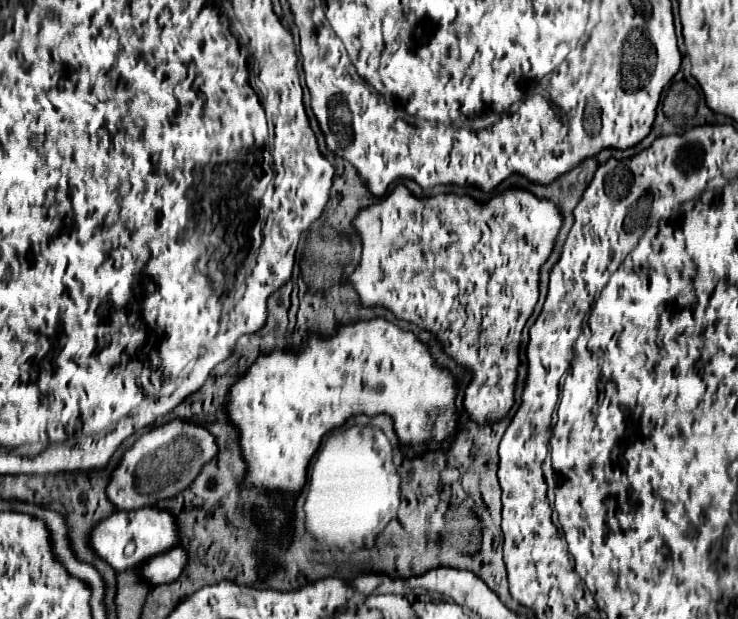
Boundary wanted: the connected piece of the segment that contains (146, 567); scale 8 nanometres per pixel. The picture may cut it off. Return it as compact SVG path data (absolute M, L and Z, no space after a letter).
M174 547L166 553L162 553L162 555L156 555L154 559L148 559L140 567L140 573L152 585L172 583L182 575L182 571L186 567L186 561L188 561L186 549L184 547Z

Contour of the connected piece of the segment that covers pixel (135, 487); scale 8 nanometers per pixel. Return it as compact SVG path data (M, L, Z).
M172 419L142 435L124 453L108 485L108 497L116 509L140 509L156 505L160 499L174 497L184 491L216 453L218 441L204 425L188 419Z

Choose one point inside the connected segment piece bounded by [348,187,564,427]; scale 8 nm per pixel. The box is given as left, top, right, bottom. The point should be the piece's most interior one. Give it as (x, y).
(429, 268)

